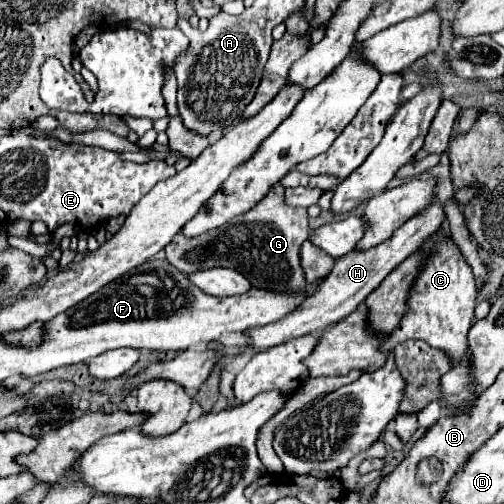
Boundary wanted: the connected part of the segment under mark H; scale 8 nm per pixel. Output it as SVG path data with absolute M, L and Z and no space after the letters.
M440 203L430 205L428 209L424 209L422 213L414 215L410 221L406 221L402 227L398 227L394 231L394 235L390 239L386 239L382 245L368 249L366 253L346 253L342 259L336 261L332 273L320 283L320 289L316 289L316 293L308 295L302 305L298 305L290 315L286 315L280 321L274 321L270 325L262 325L262 327L252 327L246 331L248 335L248 347L252 347L254 351L264 351L270 347L276 347L280 343L286 343L294 337L304 337L310 333L320 333L326 327L342 321L344 317L348 317L352 311L356 311L356 307L380 285L380 281L394 269L398 267L406 257L410 257L412 253L416 253L424 241L442 225L442 221L446 219L444 209Z

